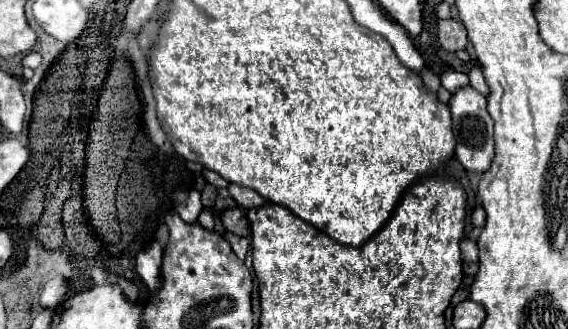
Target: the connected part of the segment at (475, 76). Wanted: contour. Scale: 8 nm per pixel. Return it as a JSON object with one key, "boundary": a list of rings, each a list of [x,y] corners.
{"boundary":[[[475,66],[468,74],[470,85],[480,92],[483,96],[487,97],[490,93],[488,85],[486,84],[484,75],[478,66]]]}

